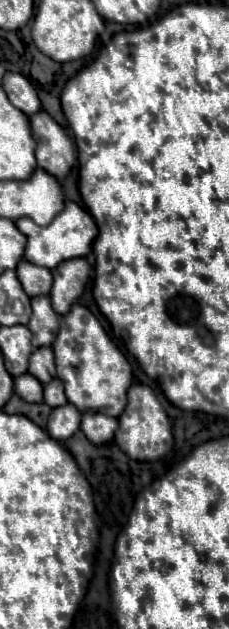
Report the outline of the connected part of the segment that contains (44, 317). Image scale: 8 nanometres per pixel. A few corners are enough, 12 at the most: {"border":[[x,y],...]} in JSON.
{"border":[[49,296],[31,300],[33,346],[51,346],[59,314]]}

